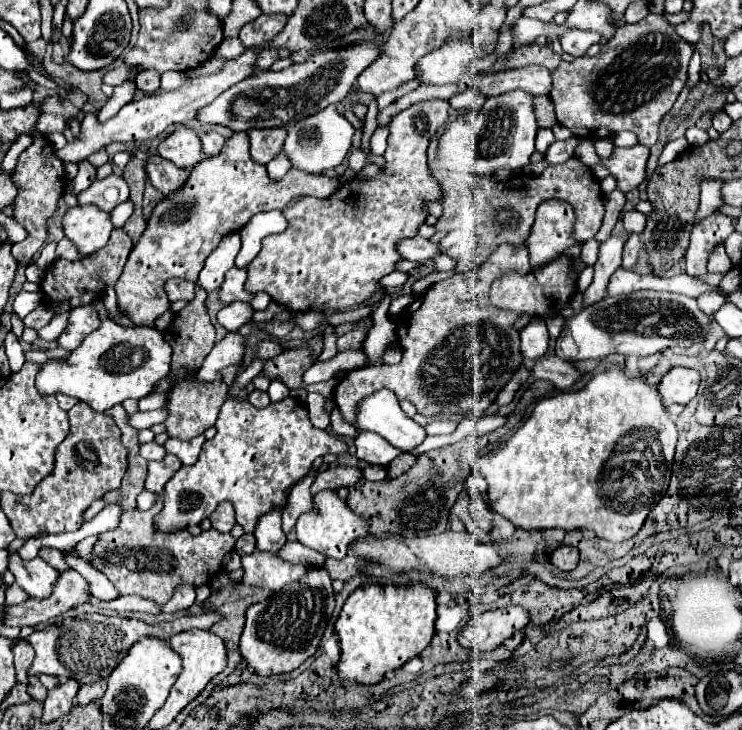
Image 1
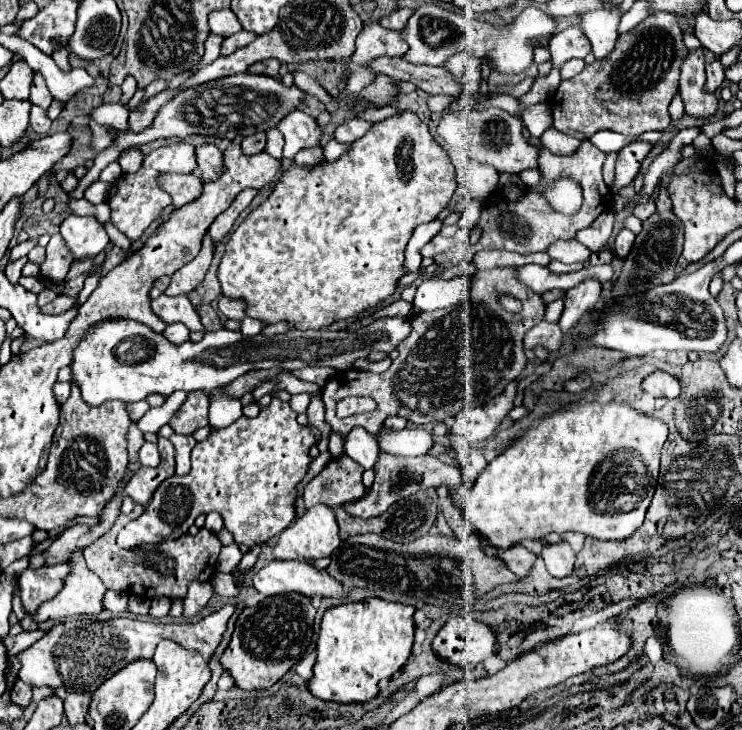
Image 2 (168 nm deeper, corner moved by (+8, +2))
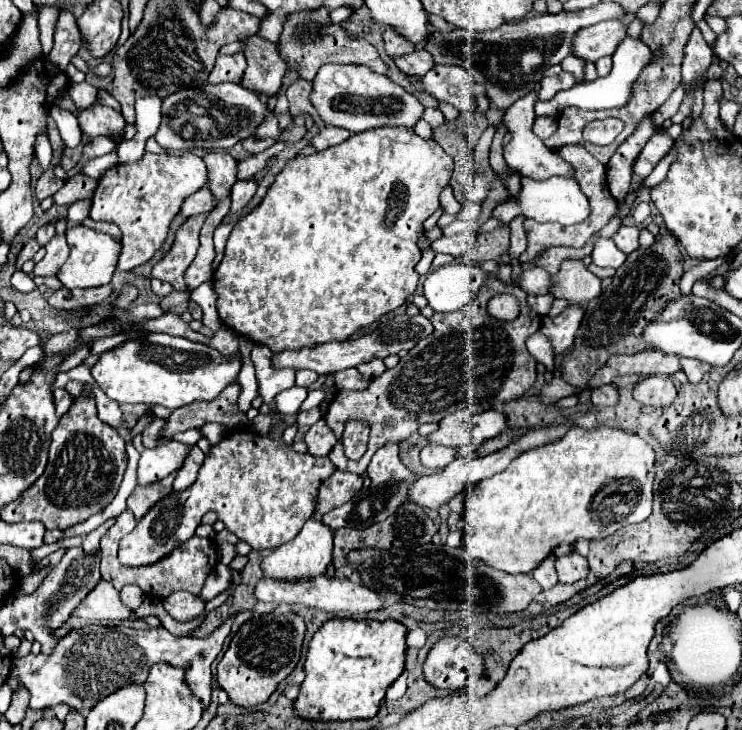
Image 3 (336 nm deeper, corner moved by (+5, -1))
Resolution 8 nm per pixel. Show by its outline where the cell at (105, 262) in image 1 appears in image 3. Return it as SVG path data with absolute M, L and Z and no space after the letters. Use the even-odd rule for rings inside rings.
M55 234L47 244L47 254L41 262L35 264L33 274L35 276L55 276L55 272L59 270L59 266L67 260L69 254L69 244L65 242L65 234Z

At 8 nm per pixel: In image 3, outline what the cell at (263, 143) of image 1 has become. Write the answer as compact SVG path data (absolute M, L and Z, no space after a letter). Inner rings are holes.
M249 136L247 140L243 140L243 148L245 148L247 152L251 152L251 154L261 154L265 148L273 146L275 142L277 142L275 138L263 138L263 140L257 140L257 138Z

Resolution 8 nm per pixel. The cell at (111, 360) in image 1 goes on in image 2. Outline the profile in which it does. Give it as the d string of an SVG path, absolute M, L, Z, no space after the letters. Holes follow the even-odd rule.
M384 317L372 325L346 333L346 331L326 331L326 329L294 329L284 335L266 337L262 333L254 337L244 337L240 331L220 329L206 333L198 343L174 345L164 335L154 333L150 327L138 321L100 321L96 329L88 329L80 345L72 353L72 383L78 385L82 401L96 407L110 399L120 399L124 403L142 401L152 393L170 395L178 389L190 391L212 391L214 387L228 385L242 373L252 369L284 367L286 371L296 371L308 365L326 365L336 371L350 369L360 357L368 357L370 351L394 351L396 345L410 333L410 323L406 317Z

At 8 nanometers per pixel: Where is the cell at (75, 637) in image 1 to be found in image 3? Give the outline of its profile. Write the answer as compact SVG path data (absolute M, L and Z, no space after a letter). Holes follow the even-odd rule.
M233 618L219 626L209 638L177 638L171 636L165 628L133 630L127 626L85 626L61 638L51 656L29 654L25 658L15 658L11 674L19 676L21 684L29 690L29 708L33 710L45 710L57 704L67 704L73 710L91 710L99 700L121 688L117 684L143 684L151 666L157 662L171 666L191 662L191 668L185 672L185 680L191 686L191 692L203 700L203 710L207 710L211 698L209 666L221 652L223 642L231 630L231 622Z

